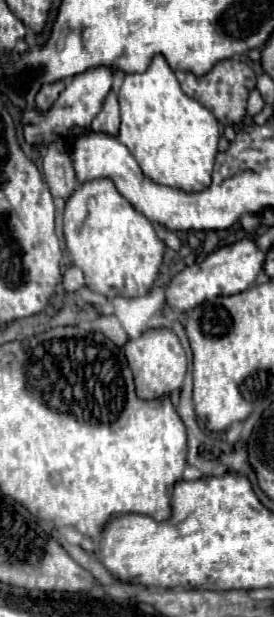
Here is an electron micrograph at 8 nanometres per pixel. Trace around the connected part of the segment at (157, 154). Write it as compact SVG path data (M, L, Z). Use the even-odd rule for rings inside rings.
M156 56L146 72L126 74L118 90L118 102L122 116L118 140L128 146L144 176L184 192L200 192L210 186L220 138L218 120L206 106L182 92L176 74L162 56Z

